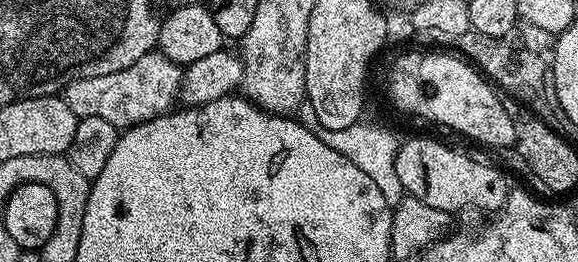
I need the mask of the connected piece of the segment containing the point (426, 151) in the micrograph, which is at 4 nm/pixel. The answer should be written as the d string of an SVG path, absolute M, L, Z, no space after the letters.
M413 137L410 141L402 140L398 144L395 175L399 175L399 183L408 196L450 215L456 215L460 209L498 209L503 207L511 192L511 186L495 166L488 165L485 161L476 161L475 158L468 157L441 141L432 141L429 137Z

